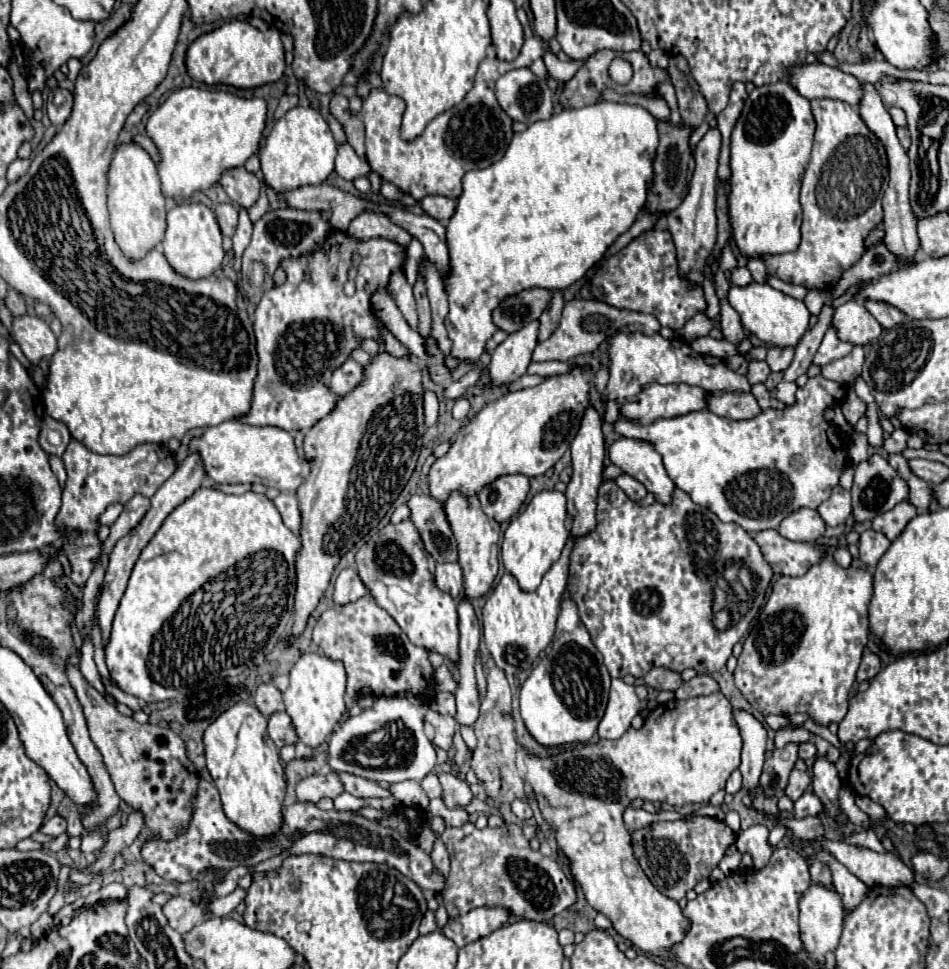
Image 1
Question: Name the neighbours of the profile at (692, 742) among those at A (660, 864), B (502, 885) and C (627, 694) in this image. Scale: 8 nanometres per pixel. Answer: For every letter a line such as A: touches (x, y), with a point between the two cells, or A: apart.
A: touches (646, 874)
B: touches (570, 877)
C: touches (616, 738)

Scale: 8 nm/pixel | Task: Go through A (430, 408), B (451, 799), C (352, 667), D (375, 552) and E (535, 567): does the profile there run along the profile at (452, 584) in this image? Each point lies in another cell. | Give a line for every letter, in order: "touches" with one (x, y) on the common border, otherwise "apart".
A: apart
B: apart
C: apart
D: touches (439, 588)
E: apart

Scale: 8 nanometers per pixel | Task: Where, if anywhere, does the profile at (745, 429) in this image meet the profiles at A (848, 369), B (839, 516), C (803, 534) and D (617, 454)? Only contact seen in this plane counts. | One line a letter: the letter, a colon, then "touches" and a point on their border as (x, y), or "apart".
A: touches (834, 380)
B: touches (828, 496)
C: touches (794, 512)
D: touches (657, 452)

